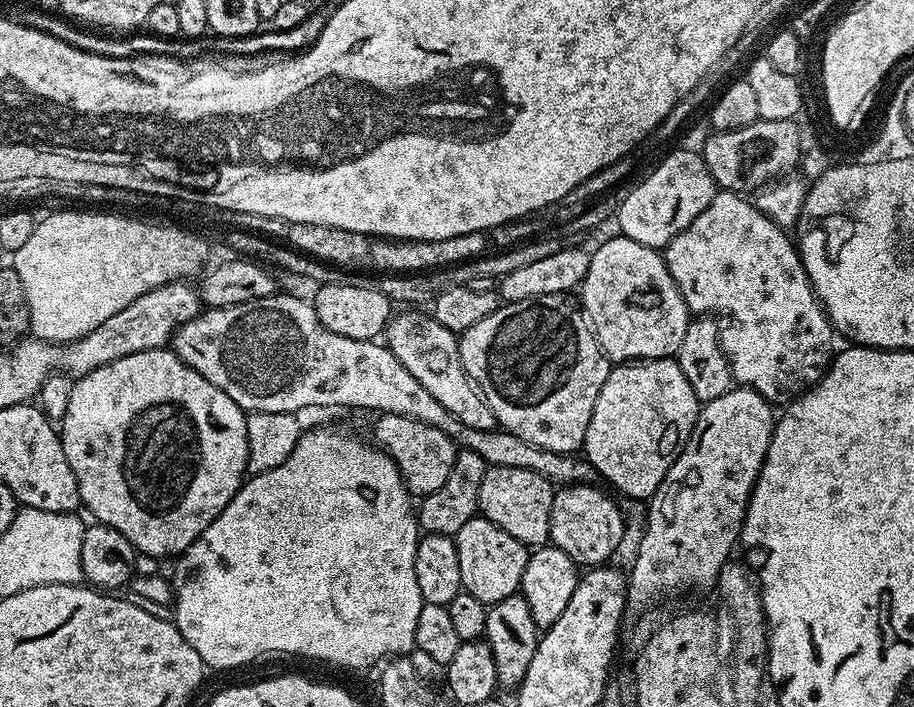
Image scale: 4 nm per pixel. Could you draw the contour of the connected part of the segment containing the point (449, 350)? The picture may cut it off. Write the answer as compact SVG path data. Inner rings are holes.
M400 310L388 321L386 329L388 349L426 386L430 395L450 410L458 422L470 426L474 430L491 432L497 427L494 410L466 374L460 357L460 342L457 333L446 330L435 318L424 310ZM388 336L388 337L387 337Z

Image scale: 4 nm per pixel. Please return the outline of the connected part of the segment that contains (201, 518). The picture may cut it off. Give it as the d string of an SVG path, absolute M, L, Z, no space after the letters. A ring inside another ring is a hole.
M158 347L145 352L130 354L128 357L119 358L100 369L79 377L73 383L70 402L66 406L66 415L58 428L60 441L66 450L66 458L70 462L70 470L74 470L74 478L78 482L81 505L92 511L93 521L110 526L136 547L137 553L146 556L161 558L179 557L180 553L188 549L200 537L202 530L222 514L222 510L234 498L234 494L245 479L247 468L247 415L244 409L230 398L230 394L222 394L214 382L206 382L198 370L186 366L182 358L178 358L171 347Z

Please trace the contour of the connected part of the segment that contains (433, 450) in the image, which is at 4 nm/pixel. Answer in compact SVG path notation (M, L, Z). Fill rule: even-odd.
M380 414L375 420L371 439L375 447L384 449L384 453L396 463L404 479L404 485L413 497L423 498L434 494L434 490L438 490L442 482L450 478L450 470L454 470L458 451L455 440L442 434L442 430L428 426L426 422L418 422L414 418L398 414Z

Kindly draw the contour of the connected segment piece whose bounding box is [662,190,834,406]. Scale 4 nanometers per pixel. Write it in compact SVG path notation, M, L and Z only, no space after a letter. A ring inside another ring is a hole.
M717 191L715 198L710 202L710 206L706 206L706 210L702 210L702 214L698 214L698 218L694 218L694 222L690 222L690 226L686 226L686 230L679 232L662 249L662 255L666 270L670 270L670 278L674 278L674 282L686 302L689 313L711 314L713 317L720 319L720 345L728 359L728 365L732 371L732 379L737 385L752 388L758 394L762 394L762 398L766 398L768 403L773 406L784 406L795 400L796 397L804 395L809 388L815 386L824 377L828 365L834 359L834 347L832 348L834 329L832 324L828 321L824 307L821 306L820 300L817 298L816 292L812 288L812 283L806 274L806 270L802 266L800 254L796 251L793 237L780 225L772 221L770 217L756 209L755 203L751 199L745 198L739 192Z

